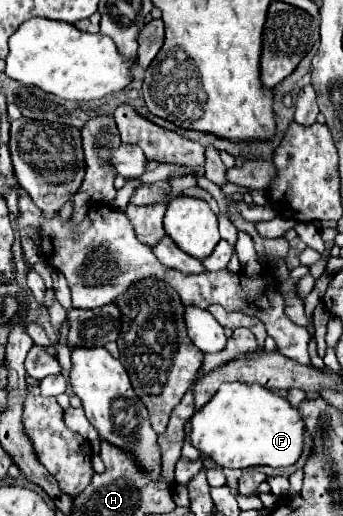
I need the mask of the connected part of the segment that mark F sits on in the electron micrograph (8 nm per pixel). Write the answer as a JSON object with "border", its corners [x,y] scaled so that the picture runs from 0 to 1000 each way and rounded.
{"border":[[[700,740],[653,744],[630,760],[630,767],[560,806],[560,837],[554,853],[601,888],[624,891],[647,907],[735,907],[735,903],[793,903],[834,907],[851,903],[880,872],[886,872],[886,814],[869,791],[845,787],[845,779],[810,760],[770,756],[764,748],[711,748]]]}

